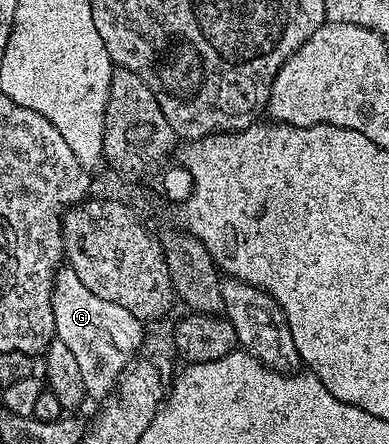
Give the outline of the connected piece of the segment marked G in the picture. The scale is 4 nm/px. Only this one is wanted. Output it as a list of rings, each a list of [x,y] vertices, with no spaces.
[[[67,266],[57,271],[56,281],[52,284],[52,309],[56,327],[55,339],[70,346],[70,351],[78,361],[82,382],[86,382],[88,396],[100,402],[113,395],[124,367],[140,351],[146,335],[145,325],[134,318],[130,310],[122,310],[122,306],[106,302],[103,298],[98,298],[98,294],[90,294],[90,290],[82,286],[78,274],[74,274],[74,270]]]

